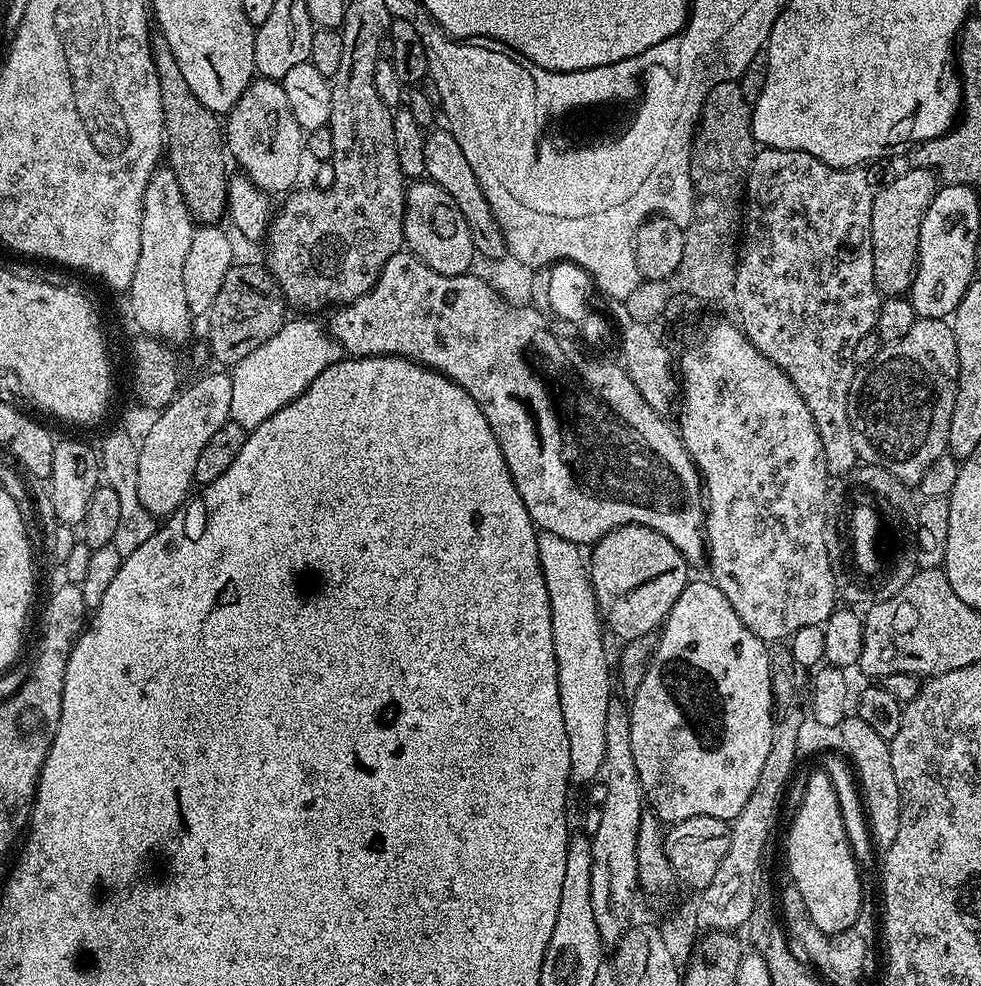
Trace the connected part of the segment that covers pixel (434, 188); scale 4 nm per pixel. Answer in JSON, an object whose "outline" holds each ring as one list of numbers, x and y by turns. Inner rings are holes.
{"outline":[[416,178,407,185,404,194,404,243,407,251,438,274,462,276,469,271,478,253,470,226,462,218,462,210,454,206,454,198,427,178]]}

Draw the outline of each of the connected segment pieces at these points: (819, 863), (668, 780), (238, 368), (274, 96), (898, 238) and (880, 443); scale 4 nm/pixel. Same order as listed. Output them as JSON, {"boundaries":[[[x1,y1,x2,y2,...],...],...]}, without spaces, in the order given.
{"boundaries":[[[817,770,804,784,800,809,788,832,788,872,798,886,807,919,820,934,841,932,862,915,860,908,860,872,839,809,834,783,823,770]],[[689,579,688,584,682,590,682,594,678,594,678,602,674,602,674,606,670,610,668,619,662,625,660,632,660,641,656,647,654,658,650,662,650,670,646,670,646,678,642,678,642,686,638,686,638,690,630,698,630,750,634,750,634,766,638,770,638,778,640,785,644,791,644,798,647,807,655,812,657,818,661,822,667,822,674,825,680,820,686,818,694,818,695,816,713,816,719,820,733,821,742,810,742,806,746,806,746,798,750,798,750,794,754,794,754,786,758,786,758,774,762,774,762,765,766,762,766,754,770,754,770,742,772,741,772,730,774,727,774,716,772,720,772,708,774,709,774,701,772,699,772,687,770,686,770,662,768,661,769,645,763,640,759,640,752,631,750,631,742,622,742,618,738,618,738,614,734,614,734,606,730,606,730,602,726,602,726,594,722,594,722,590,718,590,718,586,712,583,711,579,696,580]],[[285,319,284,325,274,334,274,338,266,338,258,350,250,350,246,358,242,358,231,369,234,394,230,397,231,423,251,430,262,426,270,414,278,414,282,406,294,402,330,366,345,359,344,347,332,339,325,327,315,324,315,319]],[[263,78,253,79,242,98,238,98,238,102,226,113,222,131,227,155,234,164,236,159,240,167,237,169,248,176,254,186,269,194,287,194,297,187,300,163,306,159,306,133,298,126,298,118,294,118,290,102,286,102,283,83]],[[913,166,910,171,901,176,892,176,877,191,874,198,874,210,870,214,870,226,872,227,872,253,874,254,874,278,881,297,904,296,912,287,912,280,916,276,918,261,920,258,920,227,924,221,926,210,930,202,936,196,938,177,931,167]],[[917,318,914,326,898,342,884,344,880,352,871,362,867,370,857,370,852,379,850,394,848,395,848,413,850,414,850,430,854,434,856,455,865,465,881,467,909,486,919,485,920,479,930,470,930,466,939,456,948,452,948,435,950,434,950,418,954,414,954,402,958,394,958,346,954,346,954,334,948,320,925,320]]]}

